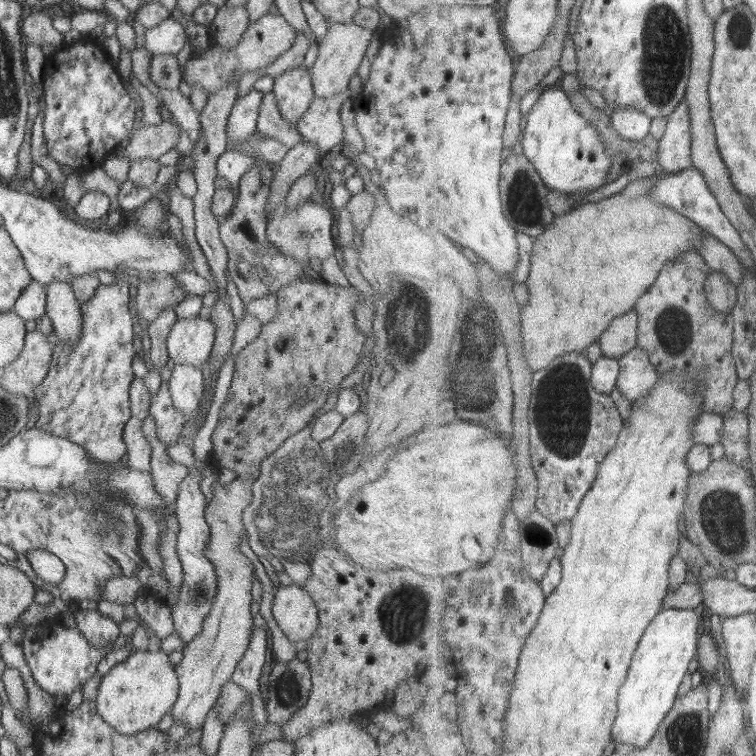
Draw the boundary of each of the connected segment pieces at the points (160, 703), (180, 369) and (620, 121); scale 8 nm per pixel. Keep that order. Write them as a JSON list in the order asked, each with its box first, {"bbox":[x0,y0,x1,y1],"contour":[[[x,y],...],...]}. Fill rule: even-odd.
[{"bbox":[95,651,179,735],"contour":[[[136,651],[102,677],[95,702],[98,714],[112,728],[122,734],[134,735],[157,725],[176,703],[179,692],[175,666],[166,652]]]},{"bbox":[169,364,205,416],"contour":[[[188,364],[176,365],[169,381],[169,392],[178,412],[190,416],[203,399],[205,378],[201,368]]]},{"bbox":[613,107,655,141],"contour":[[[620,107],[615,110],[613,121],[622,136],[643,141],[652,134],[655,118],[638,107]]]}]

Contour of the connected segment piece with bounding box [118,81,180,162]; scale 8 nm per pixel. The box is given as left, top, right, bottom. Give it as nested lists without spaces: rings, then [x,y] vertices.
[[[131,81],[126,82],[125,87],[136,101],[138,120],[130,134],[129,144],[118,153],[118,156],[125,157],[131,162],[141,158],[158,159],[177,145],[180,132],[176,125],[177,121],[173,118],[163,120],[161,124],[140,125],[140,121],[142,121],[140,116],[143,114],[140,94],[132,87]]]

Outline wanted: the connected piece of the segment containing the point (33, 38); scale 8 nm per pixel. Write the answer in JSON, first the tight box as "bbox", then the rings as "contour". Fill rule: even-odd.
{"bbox":[20,11,64,45],"contour":[[[28,11],[21,20],[20,31],[25,45],[58,45],[64,38],[63,34],[52,26],[52,13],[46,11]]]}

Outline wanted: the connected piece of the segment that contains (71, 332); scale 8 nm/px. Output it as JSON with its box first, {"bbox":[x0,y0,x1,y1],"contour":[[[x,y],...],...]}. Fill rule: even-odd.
{"bbox":[46,281,82,343],"contour":[[[52,281],[46,286],[46,312],[60,343],[76,343],[82,331],[81,304],[70,283]]]}

